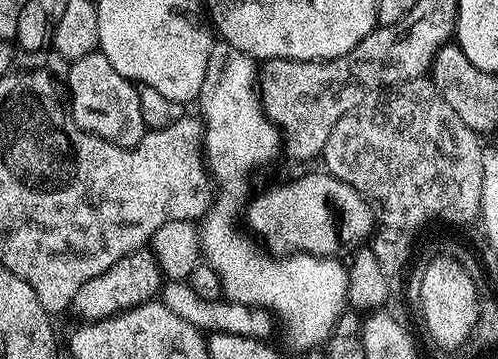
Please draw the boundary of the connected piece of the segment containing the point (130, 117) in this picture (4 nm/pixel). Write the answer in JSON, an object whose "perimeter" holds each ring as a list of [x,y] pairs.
{"perimeter":[[[100,51],[84,55],[70,62],[70,71],[64,78],[70,88],[68,112],[70,118],[86,133],[96,135],[121,149],[133,149],[148,132],[135,82],[129,81]]]}

